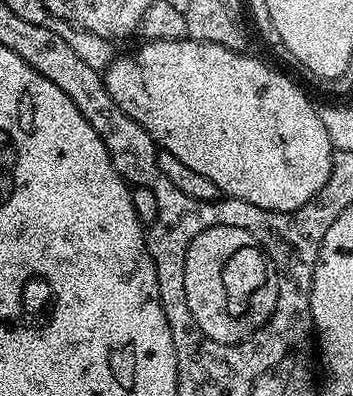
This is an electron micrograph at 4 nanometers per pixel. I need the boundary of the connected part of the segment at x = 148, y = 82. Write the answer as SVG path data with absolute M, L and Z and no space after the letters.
M161 36L157 42L146 43L141 50L136 50L133 54L124 54L121 58L120 55L113 57L102 71L104 87L106 92L110 92L114 104L118 104L123 114L130 116L130 120L142 124L142 128L146 128L146 132L159 149L168 150L174 156L178 156L178 160L182 160L186 168L194 168L194 172L202 172L206 180L214 180L221 195L237 198L267 210L278 212L297 210L305 206L326 184L332 171L333 144L326 128L322 126L319 109L316 106L312 107L311 100L286 75L279 74L278 71L271 70L266 63L259 62L256 58L247 58L238 51L239 49L230 46L219 46L217 42L196 42L187 36L183 38Z

